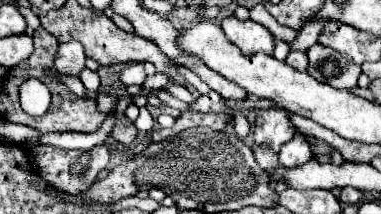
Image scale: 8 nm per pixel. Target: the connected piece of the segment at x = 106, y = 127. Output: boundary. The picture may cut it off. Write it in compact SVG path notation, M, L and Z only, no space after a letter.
M116 115L106 117L102 127L98 131L94 131L94 133L70 133L70 131L48 133L48 137L42 137L42 145L54 145L54 147L64 147L64 149L88 151L94 145L102 145L110 137L116 121L118 121Z

